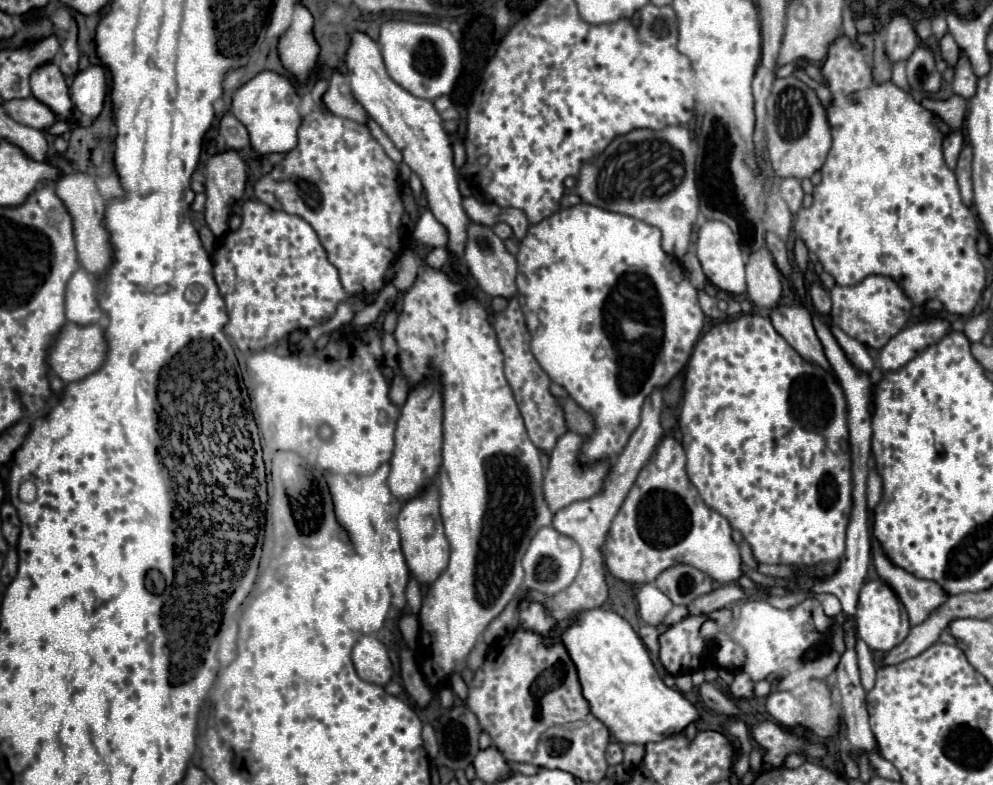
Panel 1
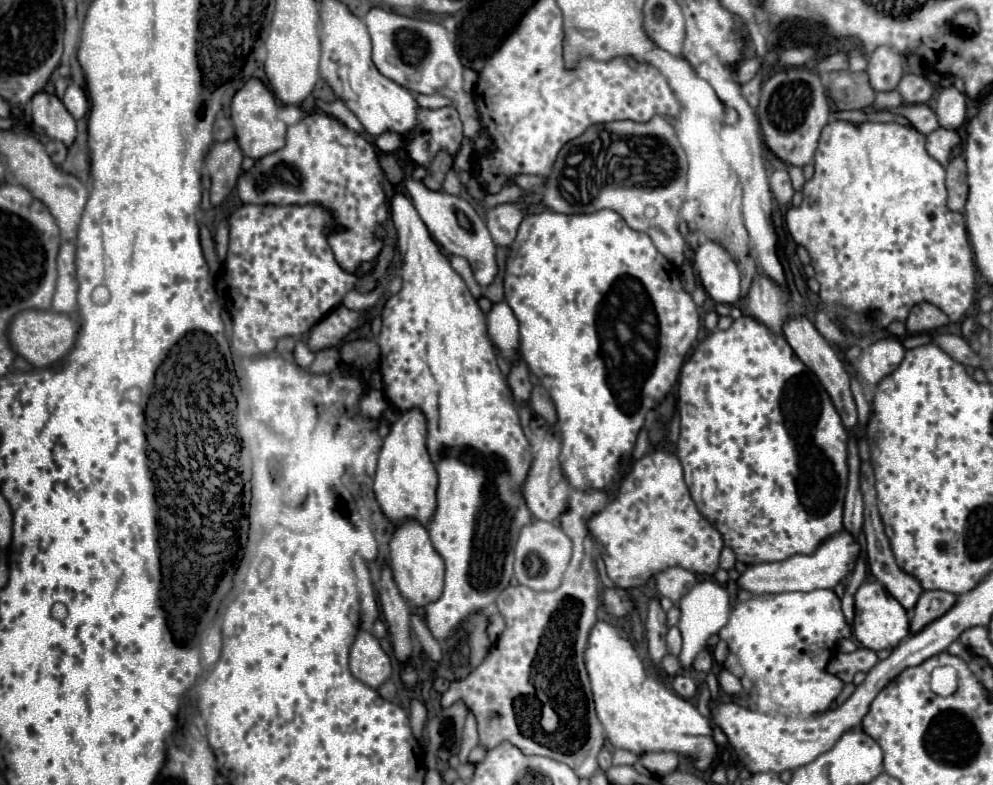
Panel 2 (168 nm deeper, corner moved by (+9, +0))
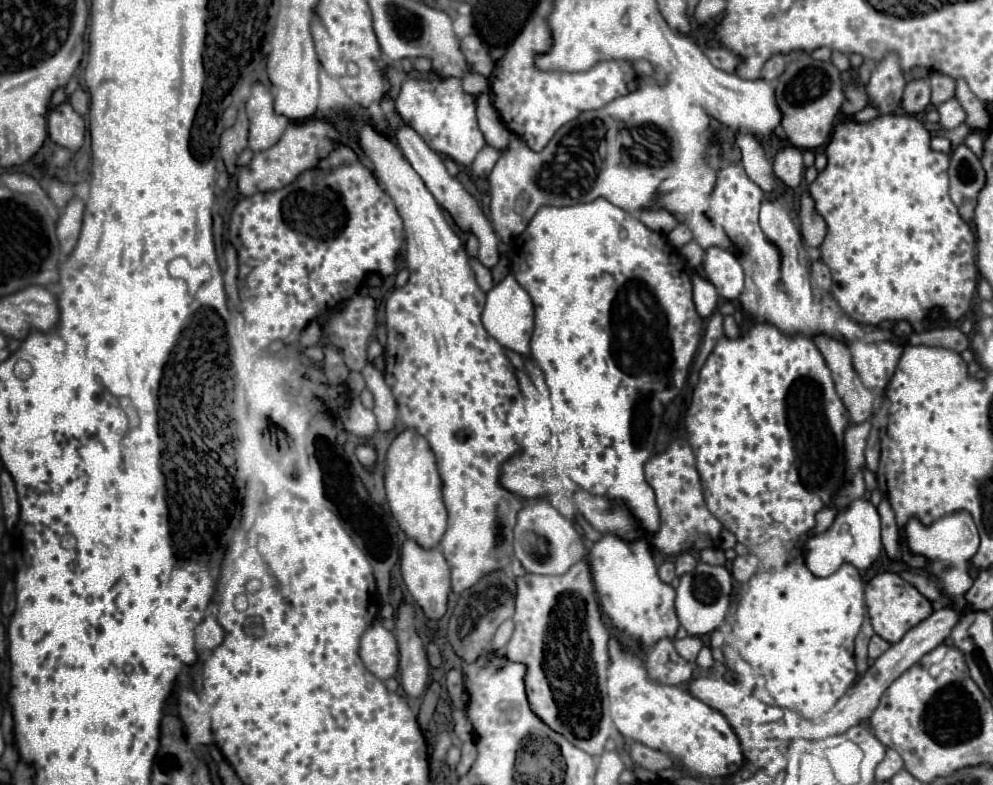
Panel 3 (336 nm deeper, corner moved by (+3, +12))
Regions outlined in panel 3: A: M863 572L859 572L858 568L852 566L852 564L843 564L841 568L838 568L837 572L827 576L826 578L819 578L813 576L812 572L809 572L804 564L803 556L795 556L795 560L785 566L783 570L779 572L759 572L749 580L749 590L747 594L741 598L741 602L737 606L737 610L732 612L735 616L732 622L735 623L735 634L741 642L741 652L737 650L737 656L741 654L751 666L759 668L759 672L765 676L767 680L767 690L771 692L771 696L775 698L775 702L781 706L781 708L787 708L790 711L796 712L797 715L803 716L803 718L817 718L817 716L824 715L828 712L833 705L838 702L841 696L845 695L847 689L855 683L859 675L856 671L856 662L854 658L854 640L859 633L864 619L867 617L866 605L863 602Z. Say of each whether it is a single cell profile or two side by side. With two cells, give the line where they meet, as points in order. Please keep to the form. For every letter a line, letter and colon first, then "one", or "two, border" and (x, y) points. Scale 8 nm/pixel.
A: one

